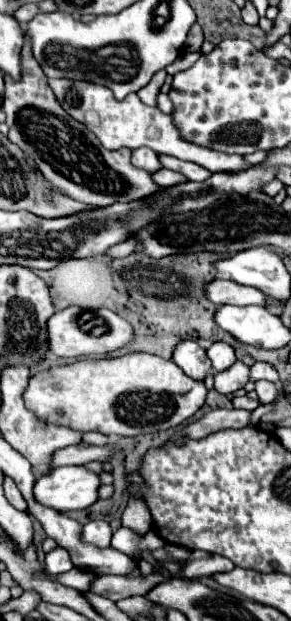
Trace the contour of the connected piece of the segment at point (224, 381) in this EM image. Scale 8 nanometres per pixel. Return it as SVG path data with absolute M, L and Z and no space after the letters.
M235 362L229 370L215 374L215 390L219 394L233 394L249 382L249 366L243 362Z

